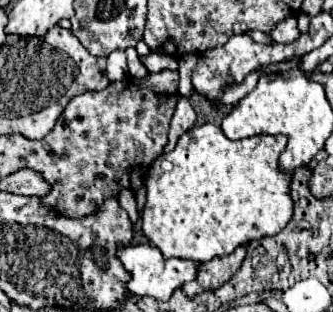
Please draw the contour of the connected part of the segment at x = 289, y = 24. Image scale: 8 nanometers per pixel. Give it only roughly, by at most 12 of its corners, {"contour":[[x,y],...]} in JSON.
{"contour":[[295,16],[276,23],[268,35],[288,44],[300,36]]}

